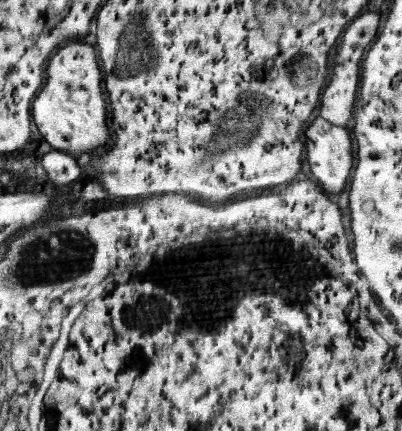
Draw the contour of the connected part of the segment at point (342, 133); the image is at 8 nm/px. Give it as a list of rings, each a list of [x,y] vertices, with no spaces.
[[[316,118],[312,124],[304,130],[306,136],[306,152],[308,152],[308,162],[312,166],[312,174],[314,178],[330,192],[338,194],[346,188],[346,182],[350,178],[352,172],[352,164],[354,164],[354,156],[352,156],[352,140],[350,140],[350,132],[346,128],[338,128],[332,123]]]

